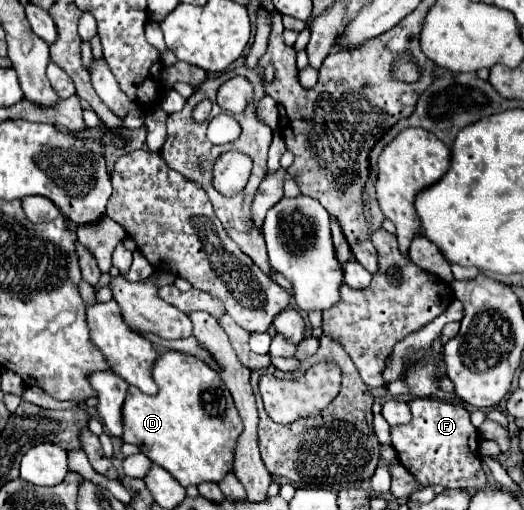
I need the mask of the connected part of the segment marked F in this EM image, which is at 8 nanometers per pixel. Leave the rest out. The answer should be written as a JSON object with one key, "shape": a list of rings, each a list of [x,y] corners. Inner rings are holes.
{"shape":[[[414,399],[408,405],[412,409],[412,421],[392,427],[392,445],[400,463],[422,487],[442,485],[444,489],[482,489],[486,485],[486,475],[478,455],[480,435],[470,423],[470,413],[462,405],[436,399]]]}

